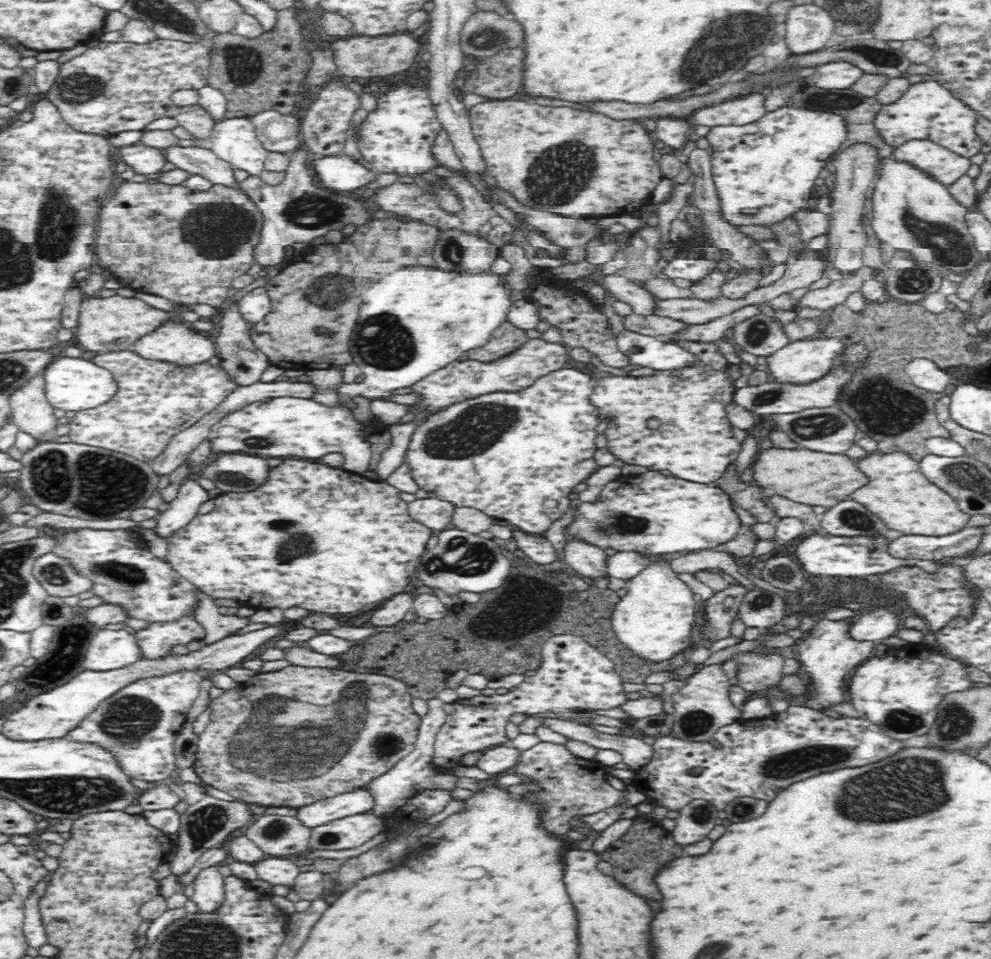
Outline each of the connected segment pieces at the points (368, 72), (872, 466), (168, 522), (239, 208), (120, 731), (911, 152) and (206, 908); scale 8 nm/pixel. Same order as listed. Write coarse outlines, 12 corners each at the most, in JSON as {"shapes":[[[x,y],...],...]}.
{"shapes":[[[407,32],[336,40],[343,79],[408,70],[420,42]],[[909,454],[858,459],[850,498],[902,535],[948,536],[972,519]],[[194,474],[155,518],[162,540],[184,528],[211,497]],[[119,181],[94,262],[176,305],[226,302],[263,214],[238,186]],[[184,670],[137,678],[69,734],[163,782],[195,699]],[[928,139],[909,140],[892,155],[947,186],[973,164]],[[218,865],[202,869],[191,900],[200,913],[216,913],[225,900]]]}

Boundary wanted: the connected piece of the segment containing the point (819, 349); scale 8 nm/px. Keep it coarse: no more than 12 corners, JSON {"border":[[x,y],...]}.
{"border":[[839,336],[794,339],[768,362],[776,382],[822,378],[843,349]]}

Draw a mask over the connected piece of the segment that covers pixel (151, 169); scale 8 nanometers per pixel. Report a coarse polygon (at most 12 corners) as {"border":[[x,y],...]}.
{"border":[[141,142],[120,148],[135,174],[152,175],[166,162],[161,149]]}

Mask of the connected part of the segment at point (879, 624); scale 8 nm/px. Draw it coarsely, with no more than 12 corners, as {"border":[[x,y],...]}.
{"border":[[880,606],[853,621],[847,635],[876,646],[896,635],[900,614]]}

